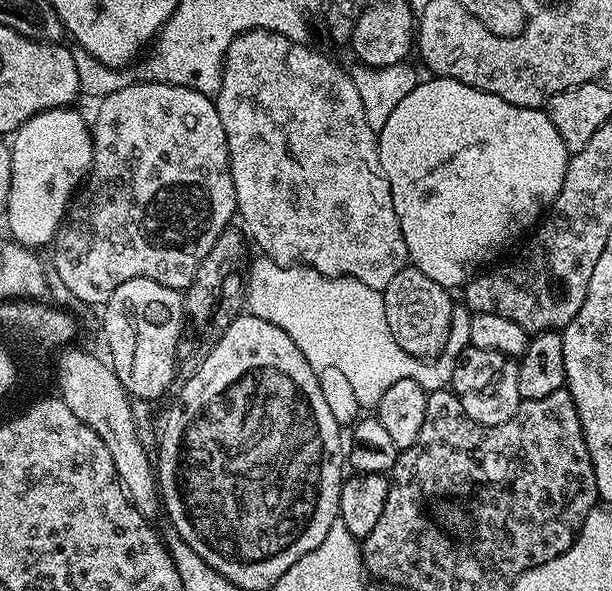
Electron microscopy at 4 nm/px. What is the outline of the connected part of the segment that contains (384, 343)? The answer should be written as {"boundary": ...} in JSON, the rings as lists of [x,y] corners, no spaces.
{"boundary":[[[260,258],[253,264],[253,273],[249,276],[248,315],[270,320],[279,326],[299,346],[303,358],[314,370],[334,368],[351,381],[355,398],[359,398],[362,409],[374,407],[375,401],[387,392],[390,386],[400,380],[421,380],[422,361],[407,354],[391,334],[387,326],[384,295],[375,294],[371,286],[353,279],[352,276],[323,276],[314,268],[296,264],[277,264],[271,259]]]}

